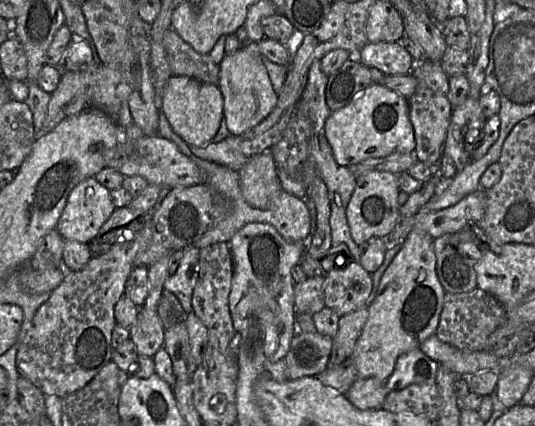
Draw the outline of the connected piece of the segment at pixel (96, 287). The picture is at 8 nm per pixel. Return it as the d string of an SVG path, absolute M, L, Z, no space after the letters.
M145 214L145 223L134 234L122 238L111 249L100 256L92 256L79 271L66 276L54 289L48 300L37 310L31 328L25 335L16 356L20 376L29 380L44 395L60 398L84 387L112 359L112 332L116 326L115 306L125 295L126 281L134 268L136 256L146 250L152 239L151 216Z

